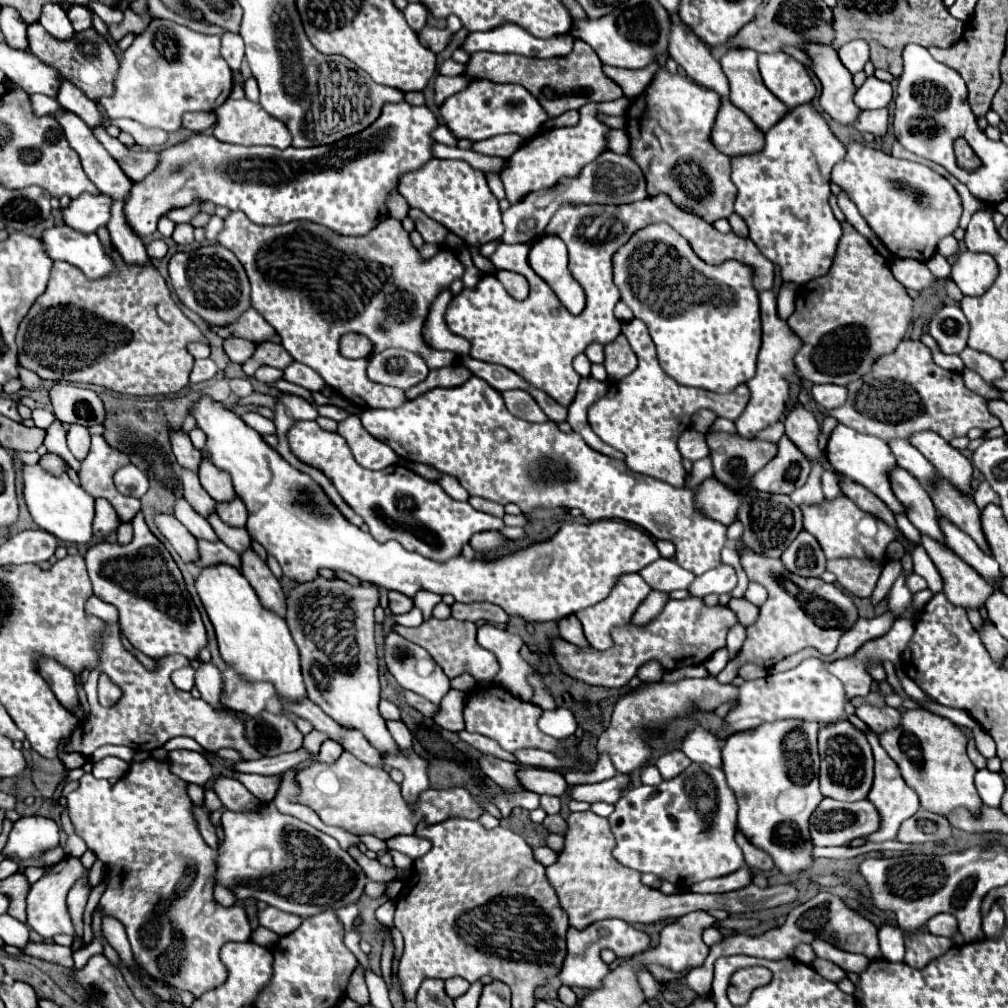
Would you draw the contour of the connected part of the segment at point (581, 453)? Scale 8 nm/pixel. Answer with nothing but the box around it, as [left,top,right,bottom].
[359,377,727,575]

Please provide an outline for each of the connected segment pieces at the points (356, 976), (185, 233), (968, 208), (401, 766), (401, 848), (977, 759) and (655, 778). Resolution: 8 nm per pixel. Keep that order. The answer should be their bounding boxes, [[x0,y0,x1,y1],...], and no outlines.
[[347,965,369,1005],[173,225,194,245],[951,177,989,229],[385,751,429,803],[387,835,431,861],[960,726,987,770],[641,765,661,785]]

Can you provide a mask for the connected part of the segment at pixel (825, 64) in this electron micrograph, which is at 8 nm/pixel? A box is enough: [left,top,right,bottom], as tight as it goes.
[807,47,861,125]

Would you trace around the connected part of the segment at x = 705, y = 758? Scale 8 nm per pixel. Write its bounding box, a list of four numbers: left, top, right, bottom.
[681,727,723,769]

